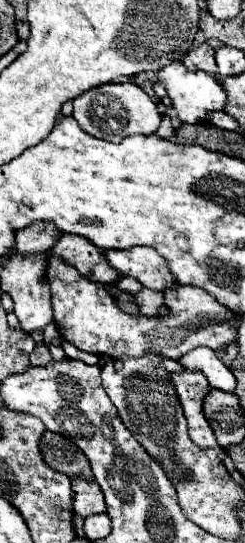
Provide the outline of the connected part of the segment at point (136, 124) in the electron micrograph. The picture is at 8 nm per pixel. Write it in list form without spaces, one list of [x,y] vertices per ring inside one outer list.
[[[132,81],[108,83],[108,85],[100,85],[86,91],[82,97],[74,99],[72,117],[78,121],[82,131],[110,143],[120,143],[128,135],[152,135],[156,133],[162,121],[154,101],[146,95],[142,87],[138,87]]]

